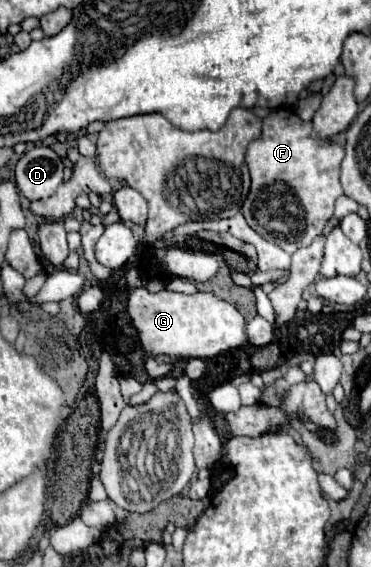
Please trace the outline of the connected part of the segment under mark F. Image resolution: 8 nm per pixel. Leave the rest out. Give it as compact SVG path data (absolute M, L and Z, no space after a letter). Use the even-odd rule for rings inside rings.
M291 108L271 110L263 120L261 138L247 148L251 192L241 212L249 226L289 254L309 246L333 216L335 200L343 194L339 184L343 156L341 146L311 138L311 124L303 122Z

